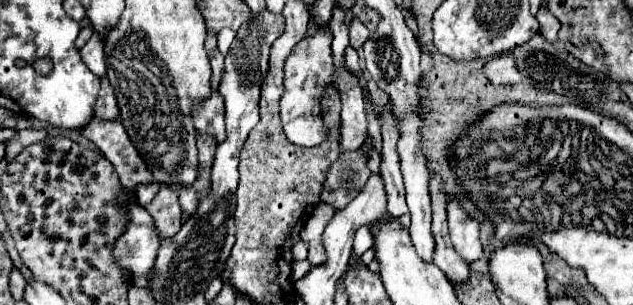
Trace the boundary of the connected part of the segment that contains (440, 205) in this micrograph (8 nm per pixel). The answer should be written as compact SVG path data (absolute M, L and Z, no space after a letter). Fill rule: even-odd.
M438 174L430 176L430 198L432 198L432 234L436 242L434 264L444 270L450 282L464 282L468 278L470 266L464 264L452 246L446 226L446 190L442 186L442 178Z

